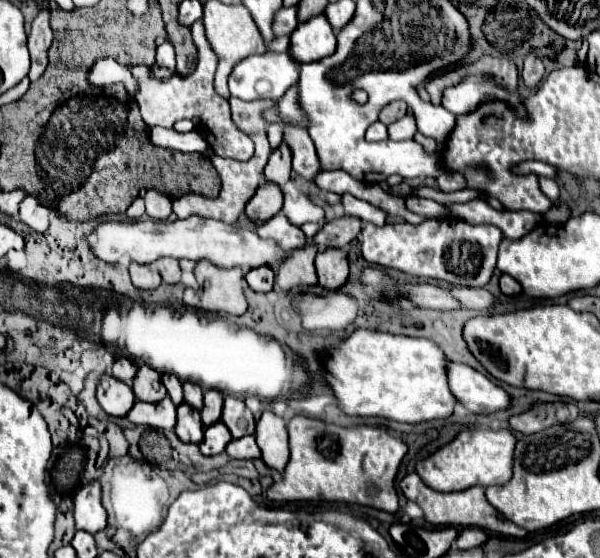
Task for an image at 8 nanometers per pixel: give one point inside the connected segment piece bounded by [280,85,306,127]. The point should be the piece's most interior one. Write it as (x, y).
(288, 106)

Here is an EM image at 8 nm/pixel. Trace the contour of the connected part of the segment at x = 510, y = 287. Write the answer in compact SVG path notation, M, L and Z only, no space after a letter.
M502 275L500 277L500 291L504 295L522 295L522 285L516 279L512 279L508 275Z

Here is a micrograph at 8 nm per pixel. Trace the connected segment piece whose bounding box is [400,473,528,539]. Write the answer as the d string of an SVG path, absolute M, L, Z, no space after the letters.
M408 473L400 481L400 491L404 493L406 499L416 501L420 505L420 509L424 511L424 519L432 525L478 527L478 529L484 529L484 531L494 531L494 533L508 535L508 537L518 537L518 539L528 533L526 529L520 529L518 525L512 525L510 521L504 521L504 517L500 517L500 513L496 513L496 509L492 509L492 505L488 505L482 487L470 487L470 489L458 491L458 493L436 493L434 489L428 489L416 473Z

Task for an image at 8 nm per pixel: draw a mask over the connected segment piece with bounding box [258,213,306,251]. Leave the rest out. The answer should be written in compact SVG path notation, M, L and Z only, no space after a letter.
M282 213L274 215L272 219L268 219L268 223L260 225L258 235L262 239L274 239L284 251L292 251L306 241L306 235L302 233L302 229L288 223L288 219Z

